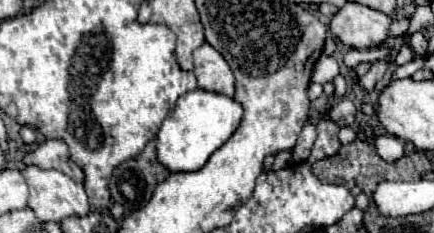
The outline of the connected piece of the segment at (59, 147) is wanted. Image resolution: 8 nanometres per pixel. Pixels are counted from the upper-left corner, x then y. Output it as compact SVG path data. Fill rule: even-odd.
M47 139L23 157L25 165L37 165L39 169L57 169L77 183L83 183L83 171L69 159L69 151L63 139Z

